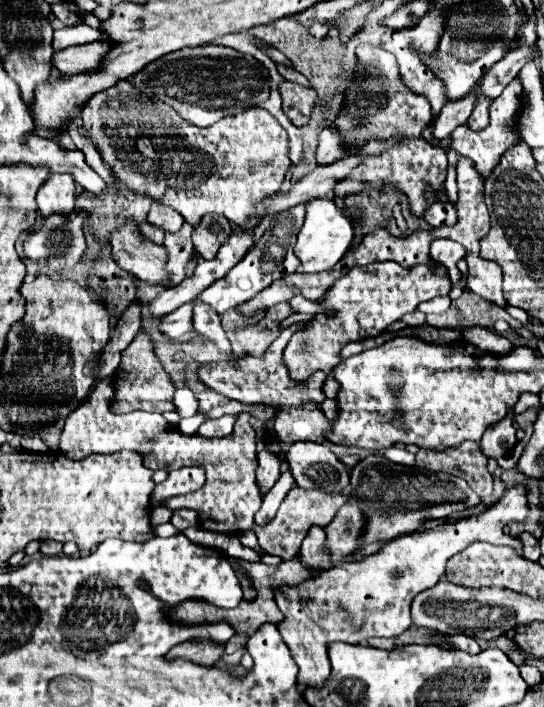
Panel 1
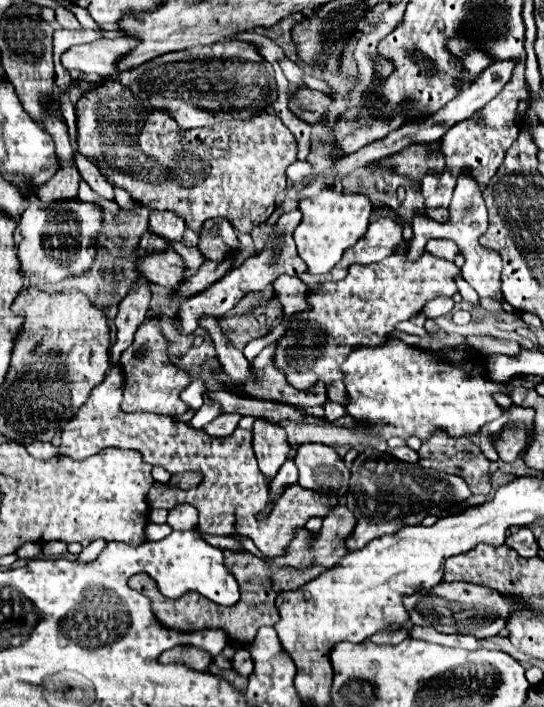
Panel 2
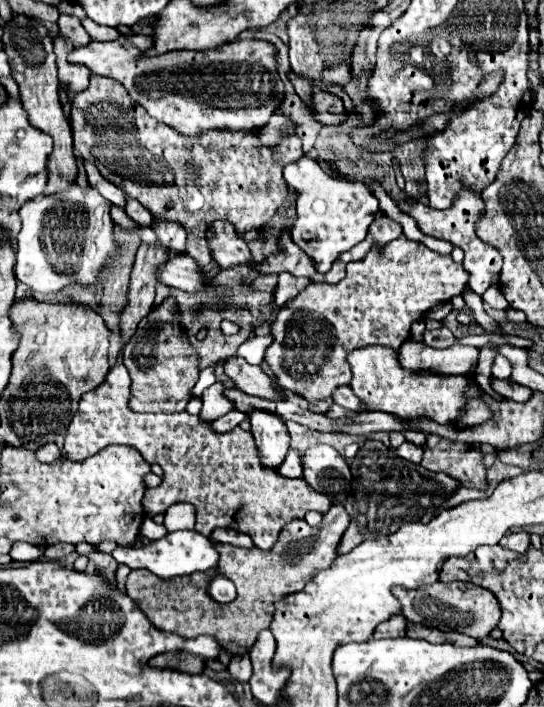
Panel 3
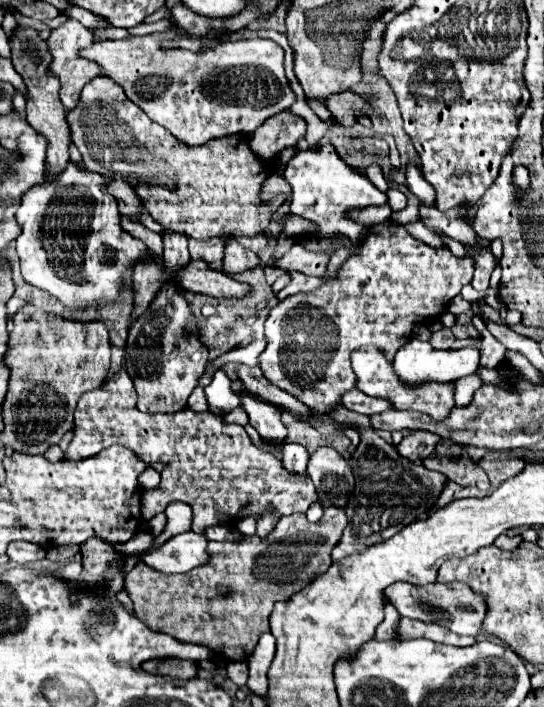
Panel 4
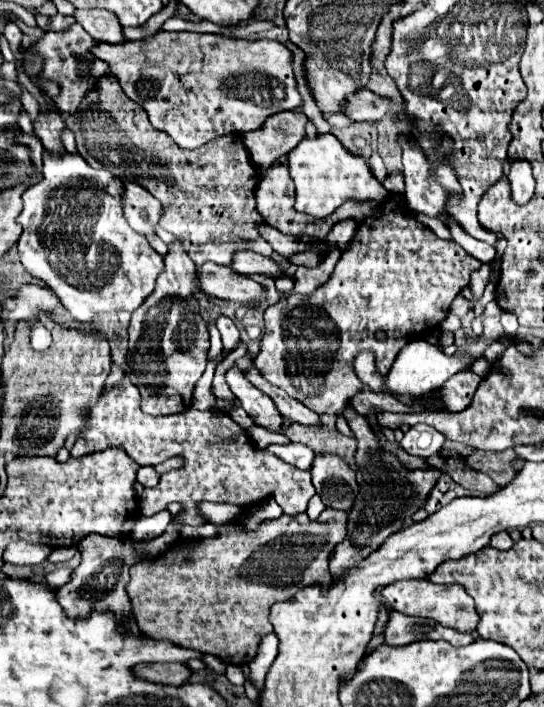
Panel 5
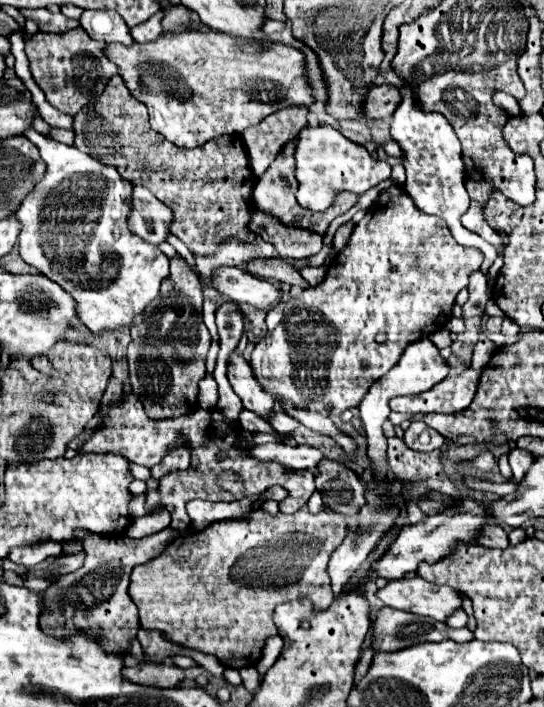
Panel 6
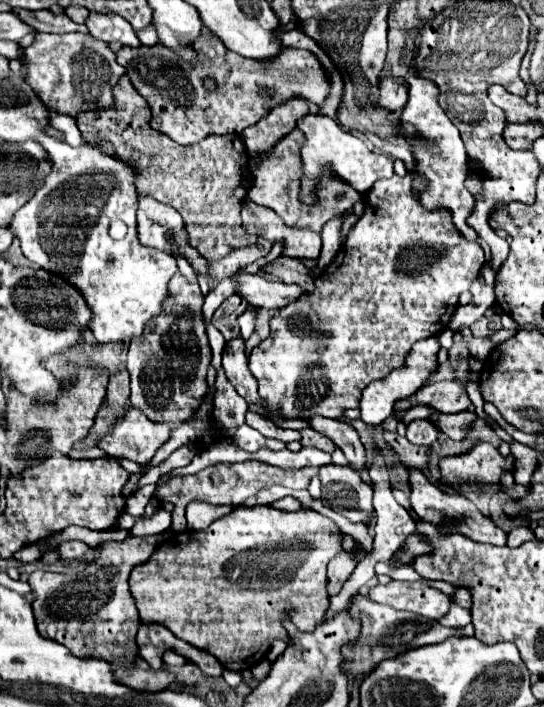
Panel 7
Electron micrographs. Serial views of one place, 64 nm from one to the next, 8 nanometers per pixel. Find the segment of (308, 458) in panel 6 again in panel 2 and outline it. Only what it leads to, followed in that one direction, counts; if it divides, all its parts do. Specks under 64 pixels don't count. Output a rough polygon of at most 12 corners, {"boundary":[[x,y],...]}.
{"boundary":[[288,458],[272,482],[272,496],[298,482],[294,460]]}

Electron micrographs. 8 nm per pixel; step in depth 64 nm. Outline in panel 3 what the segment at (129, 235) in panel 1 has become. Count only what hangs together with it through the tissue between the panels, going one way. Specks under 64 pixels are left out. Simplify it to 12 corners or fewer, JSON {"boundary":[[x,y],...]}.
{"boundary":[[172,256],[158,274],[170,288],[204,292],[202,266],[190,256]]}

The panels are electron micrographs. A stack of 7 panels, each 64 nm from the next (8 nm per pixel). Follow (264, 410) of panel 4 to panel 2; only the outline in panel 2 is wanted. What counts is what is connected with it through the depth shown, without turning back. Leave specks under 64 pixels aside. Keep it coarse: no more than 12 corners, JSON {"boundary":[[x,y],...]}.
{"boundary":[[256,418],[252,446],[266,478],[292,450],[280,424]]}

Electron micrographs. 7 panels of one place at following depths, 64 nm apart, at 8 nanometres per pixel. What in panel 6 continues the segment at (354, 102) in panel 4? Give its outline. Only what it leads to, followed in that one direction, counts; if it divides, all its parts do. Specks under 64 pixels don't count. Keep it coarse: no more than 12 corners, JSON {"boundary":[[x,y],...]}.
{"boundary":[[392,84],[370,88],[364,114],[392,116],[402,94]]}

